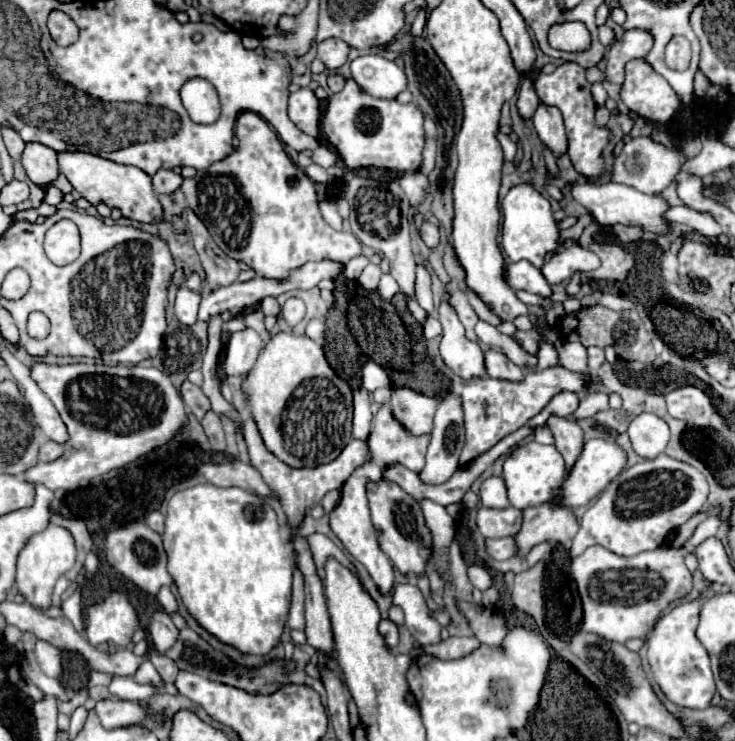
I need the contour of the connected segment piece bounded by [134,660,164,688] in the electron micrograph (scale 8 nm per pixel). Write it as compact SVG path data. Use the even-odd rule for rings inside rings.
M146 660L146 662L140 664L140 668L138 668L136 674L134 674L134 680L136 680L138 684L154 684L154 686L160 686L160 688L164 686L160 674L156 672L156 668L152 666L150 660Z

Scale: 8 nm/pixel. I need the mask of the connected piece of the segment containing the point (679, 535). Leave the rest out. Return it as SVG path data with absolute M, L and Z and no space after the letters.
M698 512L698 514L694 514L684 526L680 526L678 528L678 532L676 532L676 538L674 538L674 542L672 542L672 546L676 546L676 548L680 548L682 544L684 544L684 540L686 538L690 538L692 536L692 532L694 532L694 528L702 522L702 520L706 520L710 514L708 512Z

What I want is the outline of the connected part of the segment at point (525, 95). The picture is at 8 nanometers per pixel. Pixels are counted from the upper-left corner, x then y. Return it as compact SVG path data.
M526 78L522 84L520 84L520 92L518 92L518 100L516 100L516 108L520 112L520 116L524 120L532 120L536 108L540 106L540 100L532 88L532 80Z

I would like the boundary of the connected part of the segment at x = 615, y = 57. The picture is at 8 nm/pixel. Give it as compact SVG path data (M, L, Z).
M626 30L606 54L606 80L614 84L624 82L624 64L634 58L644 58L654 46L654 38L646 30Z

